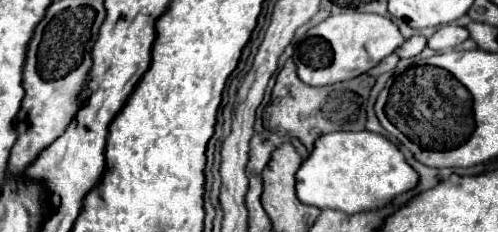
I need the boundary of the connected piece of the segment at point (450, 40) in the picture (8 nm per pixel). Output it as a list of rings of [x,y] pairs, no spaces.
[[[445,25],[441,27],[431,39],[429,39],[429,47],[433,51],[445,51],[445,49],[453,49],[455,45],[463,43],[469,37],[469,31],[465,27],[459,25]]]

